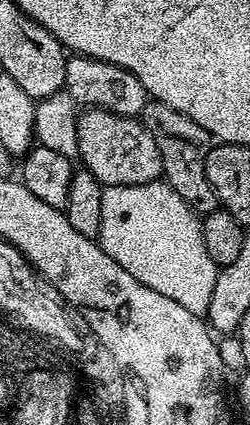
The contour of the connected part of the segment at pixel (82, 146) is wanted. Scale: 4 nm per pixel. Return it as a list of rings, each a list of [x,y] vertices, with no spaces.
[[[92,107],[78,116],[76,141],[78,158],[83,159],[82,166],[92,171],[96,181],[104,187],[153,183],[162,176],[161,149],[157,149],[157,141],[138,118]]]

